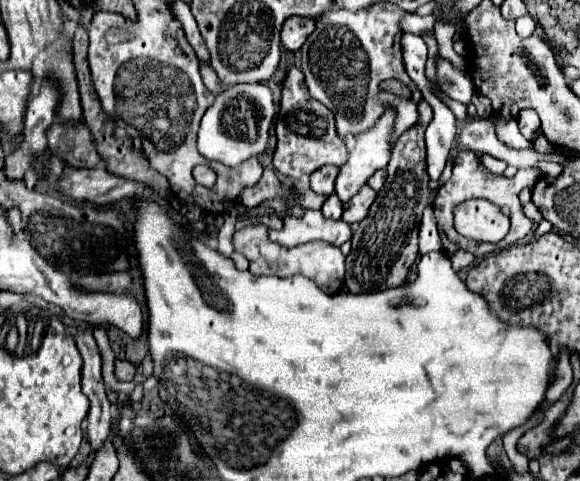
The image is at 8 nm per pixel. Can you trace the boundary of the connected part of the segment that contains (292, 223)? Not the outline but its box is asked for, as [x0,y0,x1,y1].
[269,209,351,247]

